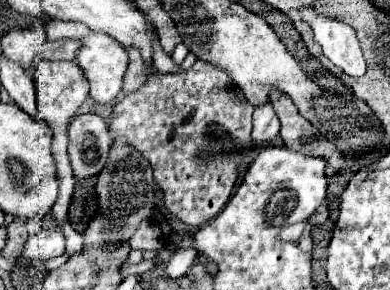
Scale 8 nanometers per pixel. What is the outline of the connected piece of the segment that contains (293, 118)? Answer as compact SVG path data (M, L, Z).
M274 89L270 93L270 103L274 105L274 111L282 123L282 129L280 129L280 137L284 139L284 145L292 151L300 151L300 141L306 139L314 139L314 137L320 137L320 131L312 127L310 121L306 121L296 105L290 101L290 97L286 97L282 91Z

